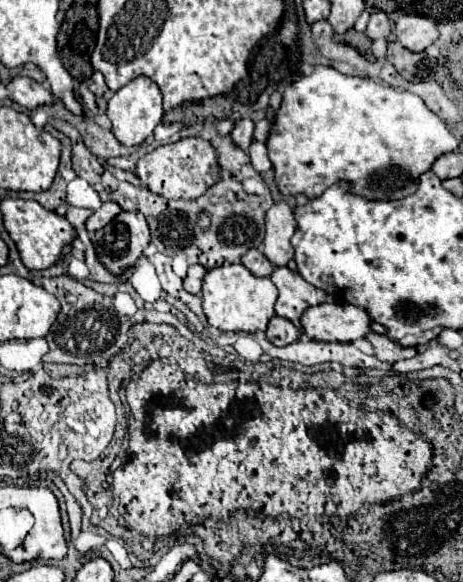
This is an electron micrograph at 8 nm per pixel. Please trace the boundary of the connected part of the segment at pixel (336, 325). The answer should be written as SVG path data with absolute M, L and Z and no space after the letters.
M319 303L307 307L299 323L301 331L315 341L349 343L371 331L371 317L363 309L341 303Z

